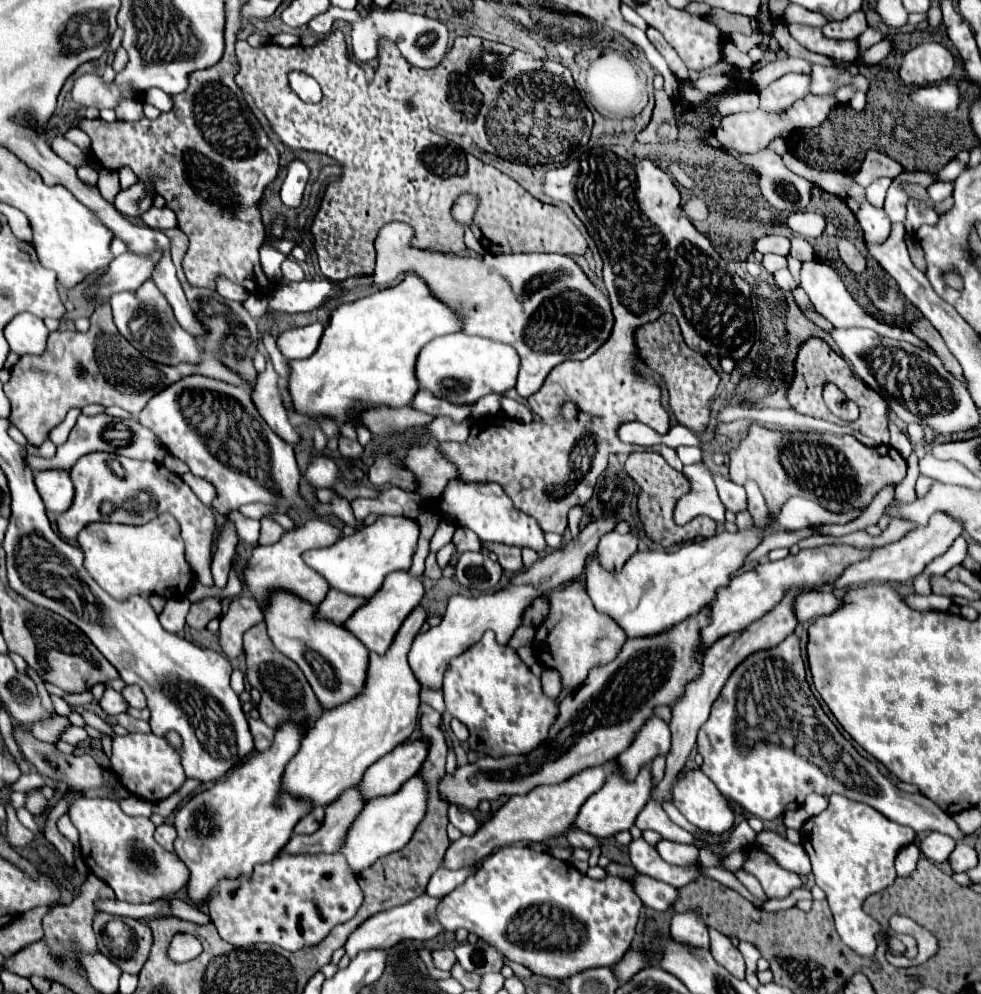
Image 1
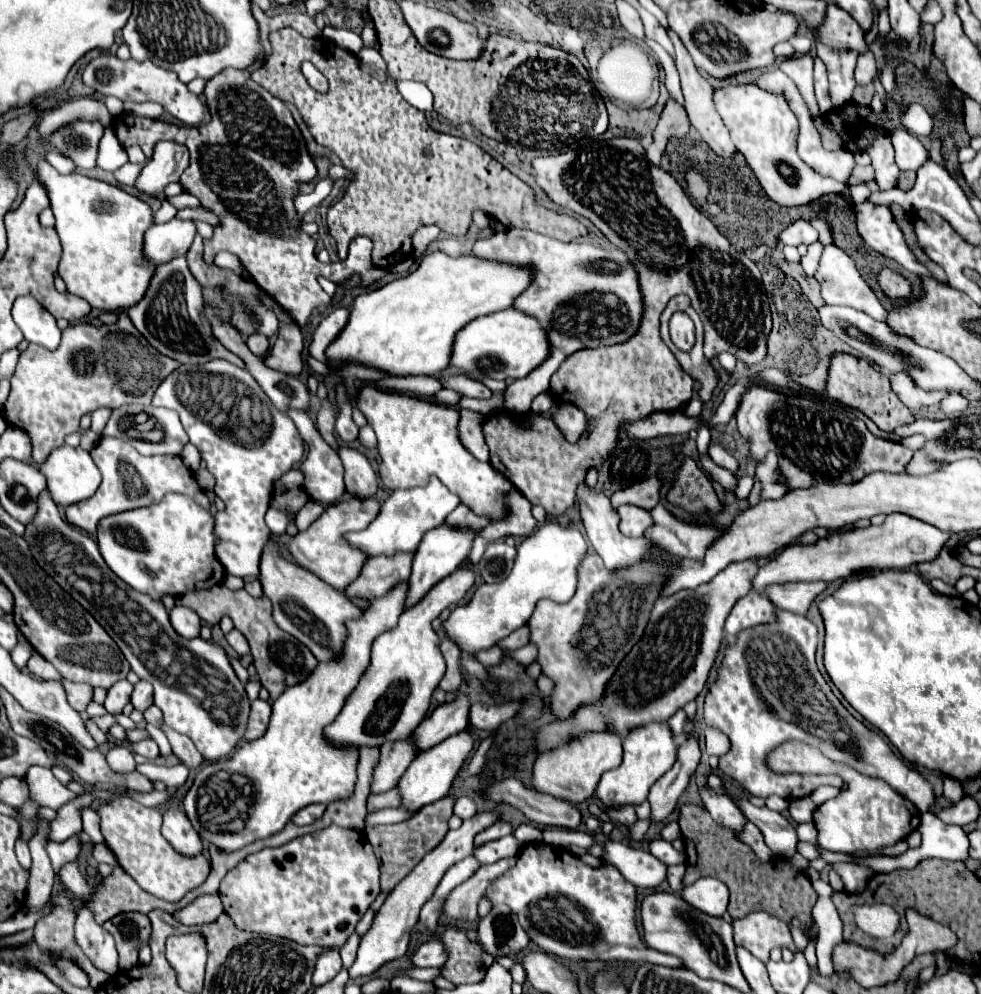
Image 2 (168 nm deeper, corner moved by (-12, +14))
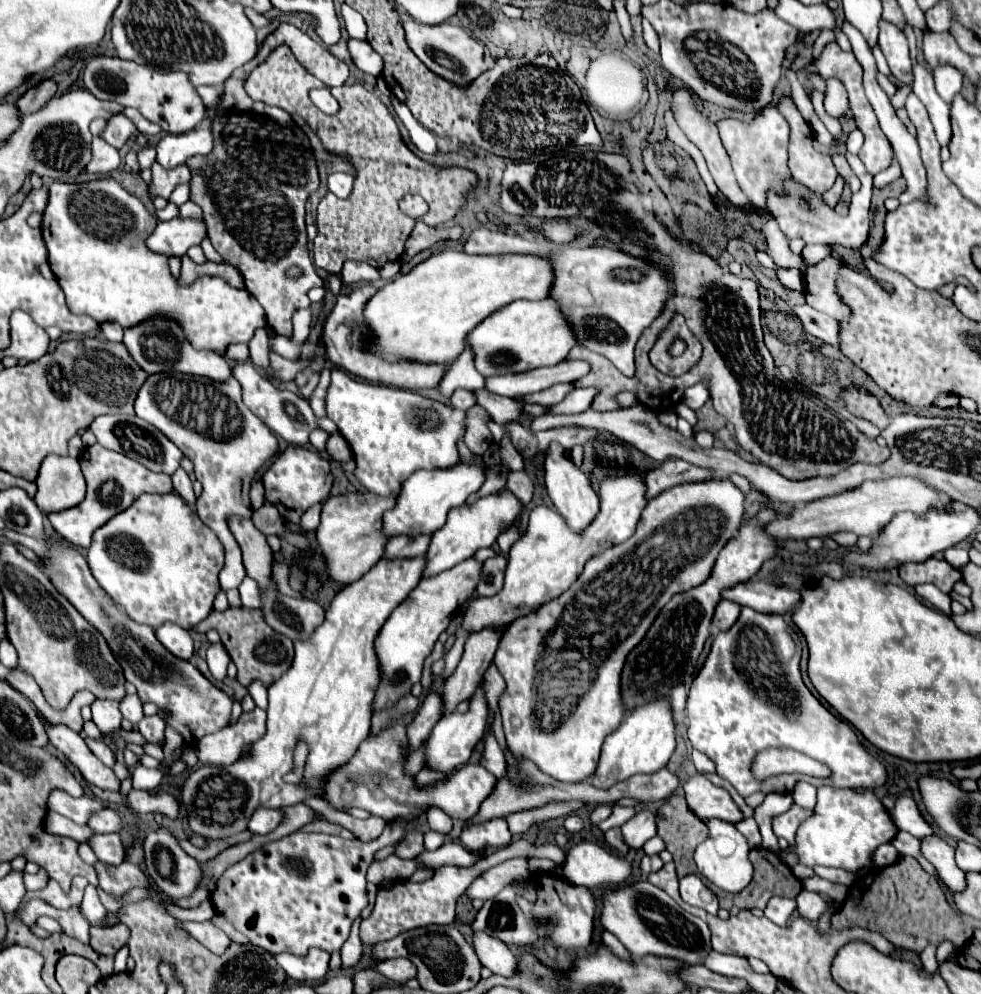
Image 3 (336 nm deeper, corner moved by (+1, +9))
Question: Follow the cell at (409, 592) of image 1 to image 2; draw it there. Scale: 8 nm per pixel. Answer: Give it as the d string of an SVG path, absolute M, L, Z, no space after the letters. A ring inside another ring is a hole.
M436 527L430 533L424 535L424 541L420 541L414 559L412 559L412 573L408 577L408 593L406 593L406 607L416 605L438 581L454 573L454 569L460 567L460 563L468 557L468 551L472 547L472 541L476 537L476 531L462 531L452 527Z

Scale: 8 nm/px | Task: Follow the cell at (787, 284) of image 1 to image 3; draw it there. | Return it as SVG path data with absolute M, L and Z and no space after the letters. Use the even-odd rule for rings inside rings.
M809 244L809 246L805 246L805 250L803 250L803 258L805 258L807 262L811 262L811 264L821 262L821 260L827 258L829 254L831 254L831 248L829 248L829 246L821 246L821 244Z

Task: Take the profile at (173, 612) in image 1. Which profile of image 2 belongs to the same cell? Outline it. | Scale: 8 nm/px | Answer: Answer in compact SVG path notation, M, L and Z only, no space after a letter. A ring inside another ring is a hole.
M176 605L176 607L170 611L170 623L172 623L172 627L176 629L176 633L180 633L180 635L186 637L186 639L198 637L200 625L202 625L200 617L198 617L192 609L188 609L188 607L184 607L184 605Z

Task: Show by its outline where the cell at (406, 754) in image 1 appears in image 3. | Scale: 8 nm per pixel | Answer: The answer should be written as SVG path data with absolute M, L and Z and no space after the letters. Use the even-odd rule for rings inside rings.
M485 628L485 630L473 632L467 638L463 658L443 688L445 714L453 712L459 702L473 696L479 682L483 680L483 674L487 672L487 668L493 662L501 634L503 634L503 630Z

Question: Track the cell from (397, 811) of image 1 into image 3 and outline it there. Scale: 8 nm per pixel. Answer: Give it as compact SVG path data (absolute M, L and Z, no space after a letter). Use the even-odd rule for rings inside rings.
M479 688L471 696L469 710L465 714L451 712L435 724L433 732L427 738L427 750L425 750L427 752L427 766L431 766L435 770L441 770L445 774L453 772L457 766L463 766L469 760L475 744L485 736L487 726L489 726L489 706L487 706L487 698L483 694L483 690Z

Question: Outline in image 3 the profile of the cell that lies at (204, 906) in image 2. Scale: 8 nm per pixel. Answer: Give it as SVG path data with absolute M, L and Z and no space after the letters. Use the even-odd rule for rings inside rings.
M181 922L181 928L187 930L189 934L193 934L213 954L225 954L227 944L231 944L231 940L211 922Z

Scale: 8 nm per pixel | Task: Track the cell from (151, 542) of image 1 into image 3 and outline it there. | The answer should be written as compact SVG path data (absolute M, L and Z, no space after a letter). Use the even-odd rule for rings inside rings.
M141 494L127 510L115 514L107 524L95 530L87 556L91 574L99 586L121 606L131 620L157 630L165 622L175 622L185 630L203 622L213 610L213 600L221 592L219 572L225 564L225 552L215 532L185 504L179 494Z

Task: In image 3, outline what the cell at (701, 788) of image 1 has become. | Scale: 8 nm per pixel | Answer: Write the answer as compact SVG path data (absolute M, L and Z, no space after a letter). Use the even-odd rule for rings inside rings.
M707 820L707 828L709 838L695 850L695 862L699 872L725 892L741 892L751 882L753 876L753 866L749 862L751 848L747 844L747 838L733 824L723 820Z

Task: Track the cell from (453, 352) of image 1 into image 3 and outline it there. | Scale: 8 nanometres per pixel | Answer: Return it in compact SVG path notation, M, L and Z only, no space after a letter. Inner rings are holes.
M553 298L539 302L515 300L499 312L487 316L467 338L475 350L475 366L483 376L523 372L563 362L577 344L577 336L567 322L561 306Z

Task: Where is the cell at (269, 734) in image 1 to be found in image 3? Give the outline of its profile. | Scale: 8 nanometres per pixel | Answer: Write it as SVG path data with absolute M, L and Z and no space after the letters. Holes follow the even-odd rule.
M255 708L249 714L241 714L237 724L225 726L219 732L203 736L195 744L195 754L201 764L211 766L229 766L233 764L241 748L249 742L257 742L265 734L267 714L261 708Z

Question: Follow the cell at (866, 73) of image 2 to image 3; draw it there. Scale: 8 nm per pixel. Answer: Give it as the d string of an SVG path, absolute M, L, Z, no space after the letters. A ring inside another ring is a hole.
M827 80L827 90L825 90L825 110L827 114L831 114L833 118L843 116L843 112L847 110L849 100L847 100L847 92L845 86L839 80Z

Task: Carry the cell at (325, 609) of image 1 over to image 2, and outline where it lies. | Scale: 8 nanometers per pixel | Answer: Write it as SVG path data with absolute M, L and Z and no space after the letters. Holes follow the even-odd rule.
M400 553L398 557L372 557L364 563L362 573L352 581L344 593L346 597L360 597L372 601L386 595L400 581L408 579L412 565L412 555Z

